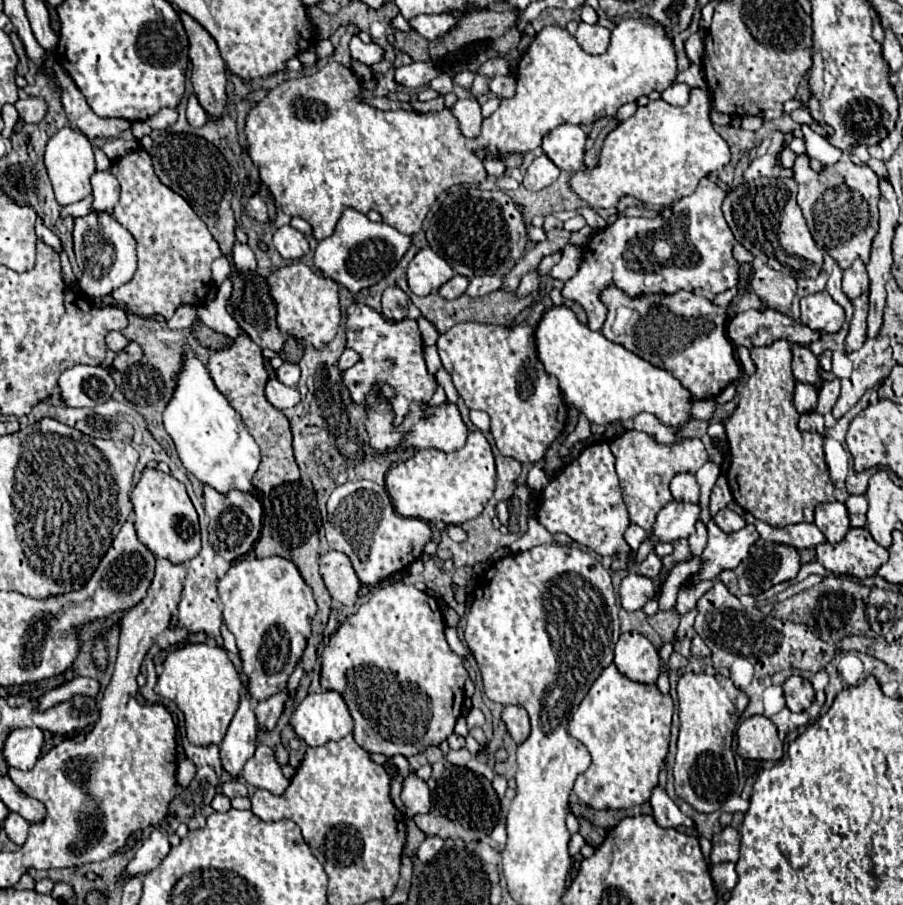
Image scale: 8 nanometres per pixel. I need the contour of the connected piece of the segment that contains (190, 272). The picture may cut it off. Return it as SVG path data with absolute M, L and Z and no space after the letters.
M138 148L136 152L116 160L112 164L112 172L120 182L120 200L114 208L114 216L134 236L138 244L138 270L134 272L130 282L112 292L112 298L120 306L126 304L126 308L138 316L158 314L166 320L170 320L174 310L182 304L202 304L210 288L210 266L222 254L206 224L196 216L192 206L182 196L178 196L158 180L152 168L152 158L146 150Z

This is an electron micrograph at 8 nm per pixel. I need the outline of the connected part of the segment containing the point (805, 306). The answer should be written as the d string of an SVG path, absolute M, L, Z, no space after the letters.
M816 292L800 300L802 324L820 332L838 332L846 320L844 308L828 292Z

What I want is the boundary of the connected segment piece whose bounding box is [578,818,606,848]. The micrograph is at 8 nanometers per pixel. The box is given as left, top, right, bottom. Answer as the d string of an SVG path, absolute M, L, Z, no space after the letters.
M578 818L578 822L580 822L580 834L584 836L584 840L590 844L590 846L600 846L602 844L602 840L604 840L604 836L606 836L606 830L604 828L600 828L600 826L594 826L592 822L588 822L586 818Z

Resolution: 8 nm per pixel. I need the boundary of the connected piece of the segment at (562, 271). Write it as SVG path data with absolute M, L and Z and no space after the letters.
M568 244L562 250L562 260L552 268L550 276L566 282L566 280L570 280L578 272L580 262L582 262L582 250L576 248L576 246L572 246L572 244Z

